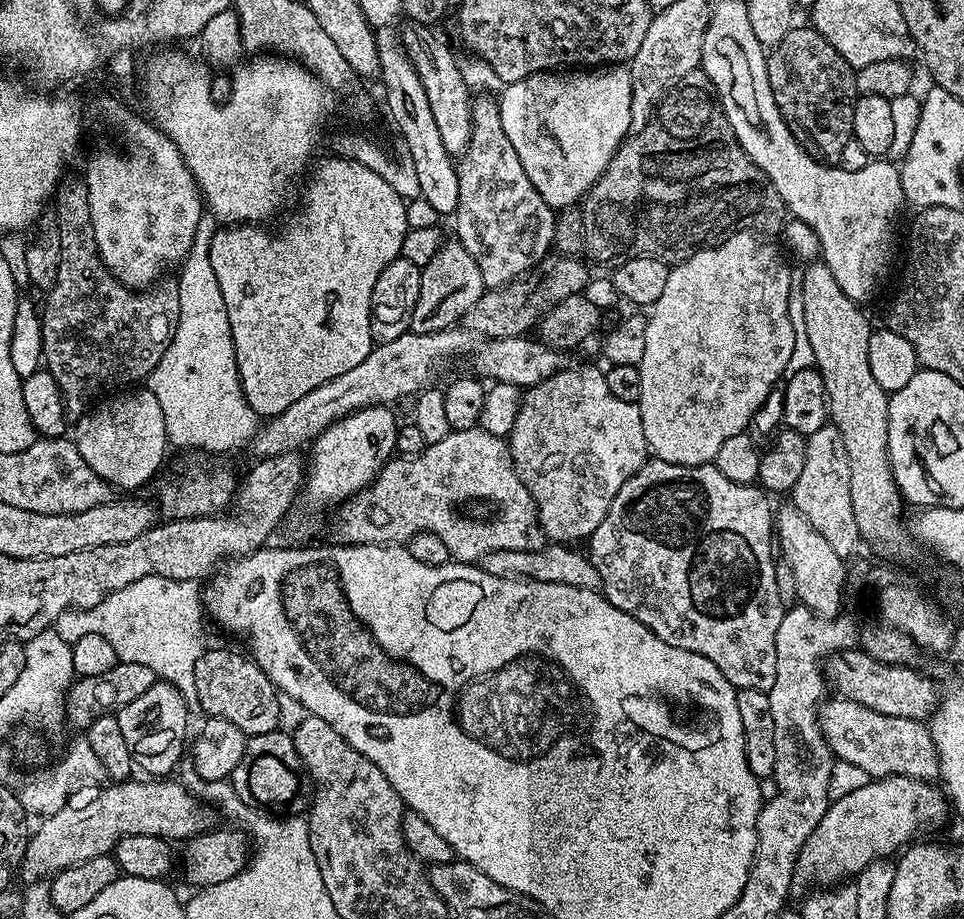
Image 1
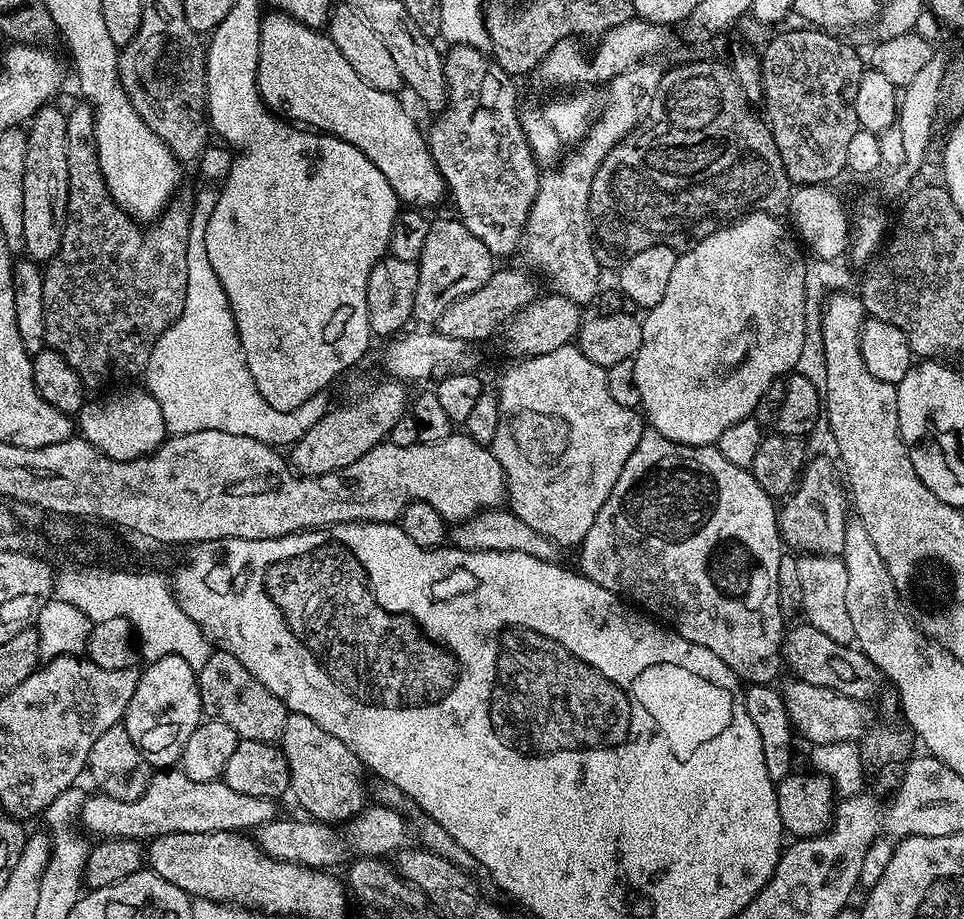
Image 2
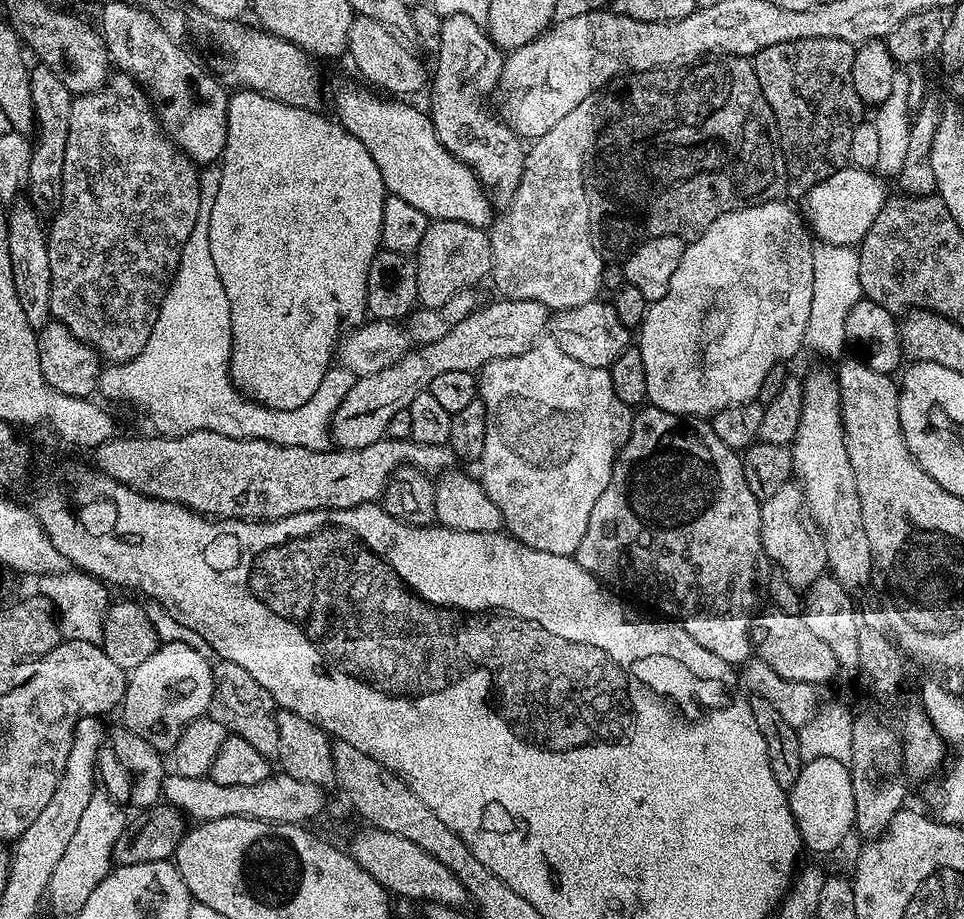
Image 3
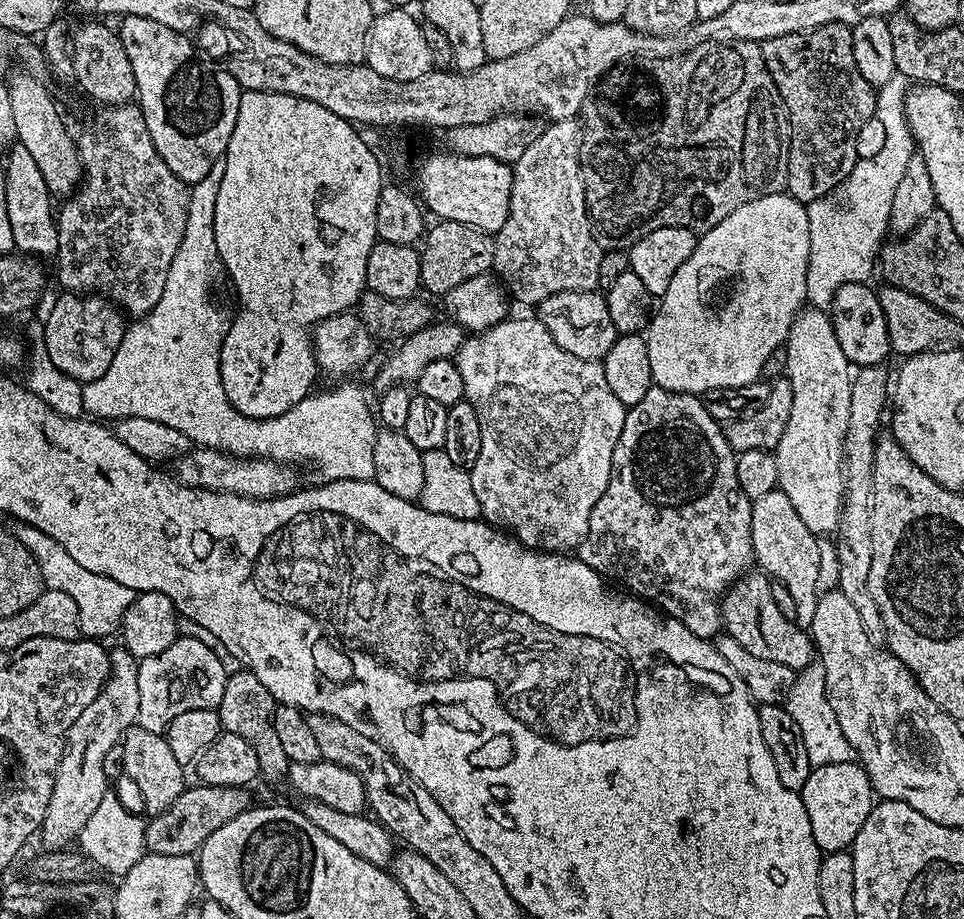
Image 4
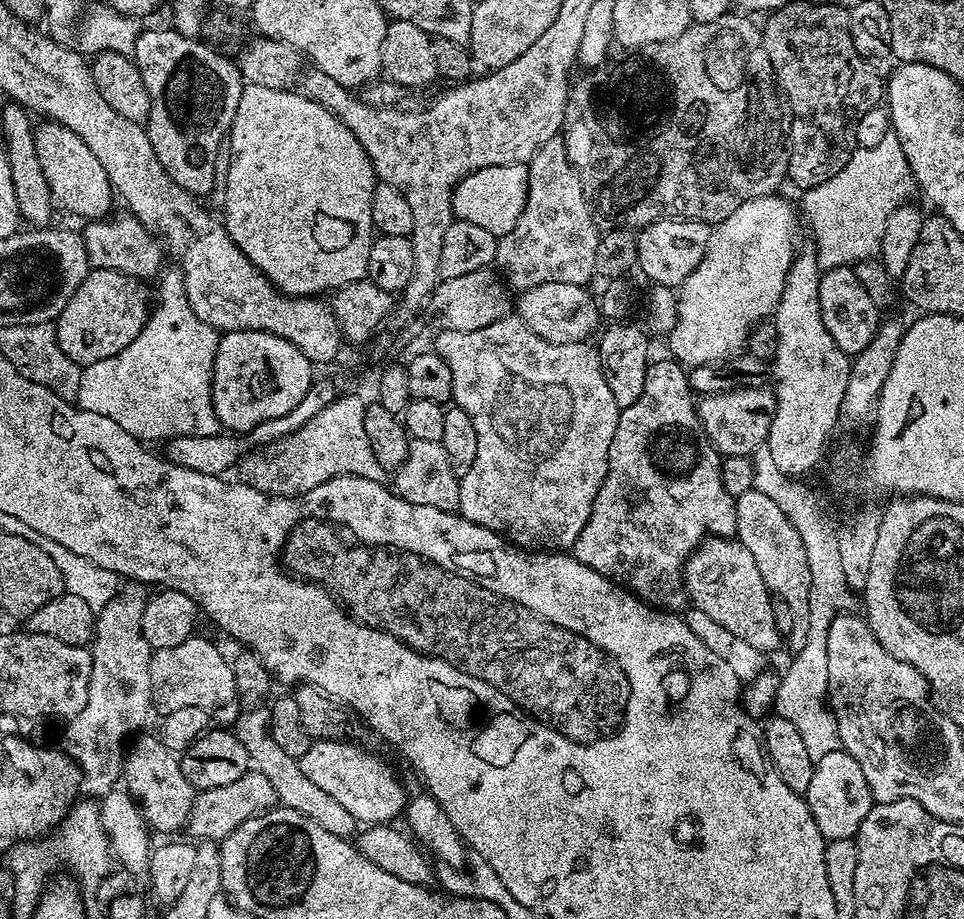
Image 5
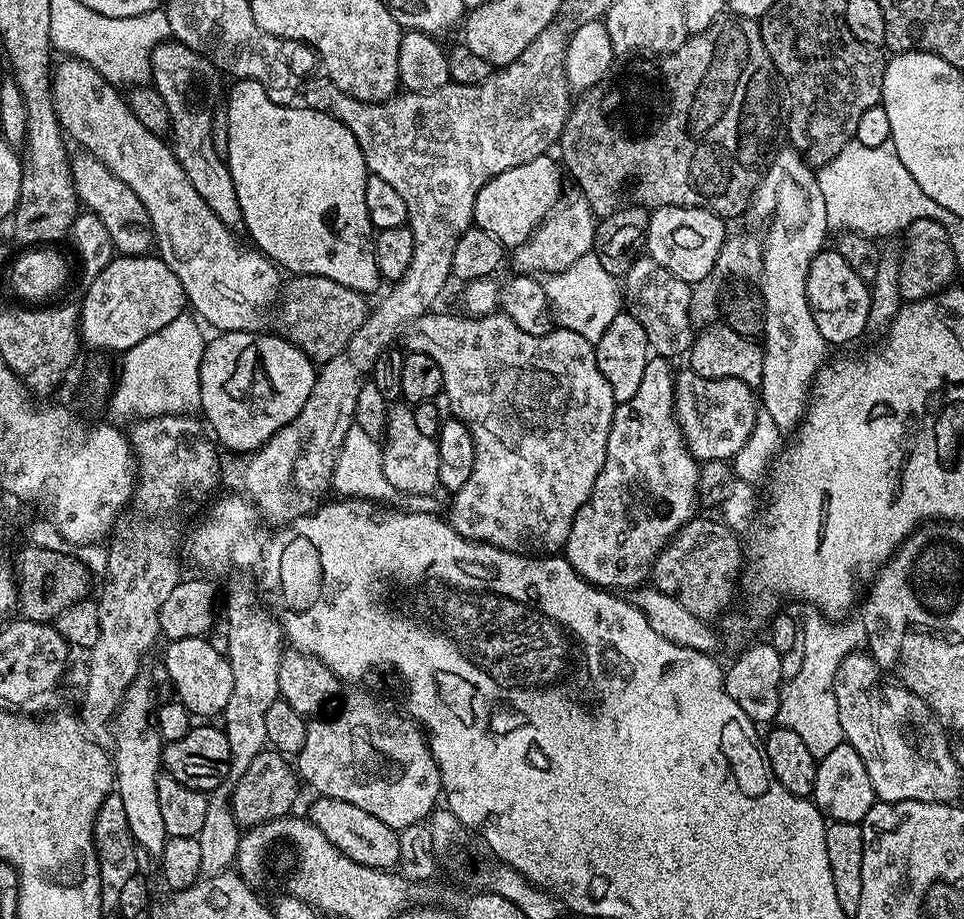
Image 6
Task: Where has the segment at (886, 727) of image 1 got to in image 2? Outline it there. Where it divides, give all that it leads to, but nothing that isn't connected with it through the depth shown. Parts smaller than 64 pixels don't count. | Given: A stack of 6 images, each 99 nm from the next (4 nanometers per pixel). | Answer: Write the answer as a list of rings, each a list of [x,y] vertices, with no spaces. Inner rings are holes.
[[[788,678],[782,684],[782,695],[788,721],[799,735],[801,732],[809,740],[809,745],[856,742],[873,727],[872,712],[865,701],[846,698],[846,694],[838,694],[826,686],[810,686],[810,682]]]

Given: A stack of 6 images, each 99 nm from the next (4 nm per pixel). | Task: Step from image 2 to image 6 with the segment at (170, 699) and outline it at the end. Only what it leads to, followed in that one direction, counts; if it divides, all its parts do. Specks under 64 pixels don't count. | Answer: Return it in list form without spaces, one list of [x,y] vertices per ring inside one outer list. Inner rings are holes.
[[[191,636],[173,640],[164,652],[164,668],[167,679],[176,687],[176,700],[186,705],[193,717],[216,716],[223,713],[230,702],[230,690],[234,690],[234,674],[223,651],[220,652],[204,636]]]

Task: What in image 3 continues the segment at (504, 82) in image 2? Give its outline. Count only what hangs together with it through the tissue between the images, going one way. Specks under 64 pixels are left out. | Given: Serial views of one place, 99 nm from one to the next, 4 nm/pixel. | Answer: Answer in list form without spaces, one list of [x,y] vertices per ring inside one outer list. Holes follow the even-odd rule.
[[[454,14],[442,19],[438,56],[444,60],[437,62],[430,80],[430,92],[431,88],[433,92],[430,115],[434,130],[442,146],[480,179],[493,209],[503,210],[518,190],[526,155],[525,141],[503,123],[493,109],[492,113],[484,105],[483,88],[487,84],[499,85],[505,53],[493,44],[484,24],[466,18],[466,14]]]

